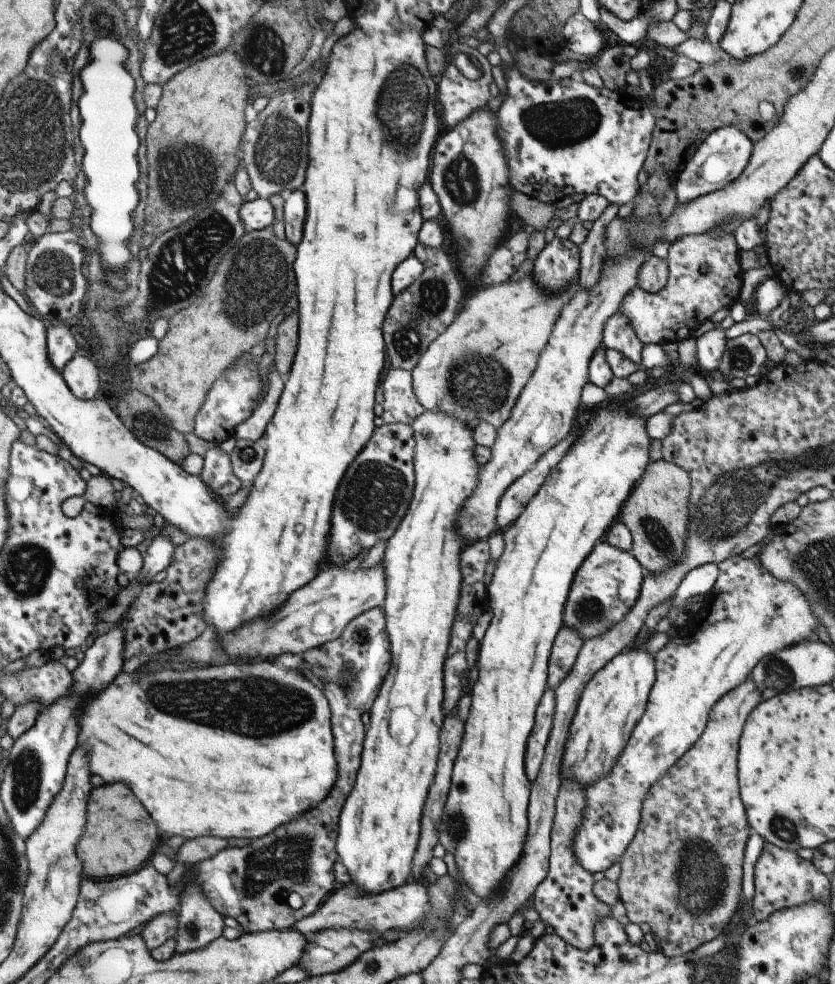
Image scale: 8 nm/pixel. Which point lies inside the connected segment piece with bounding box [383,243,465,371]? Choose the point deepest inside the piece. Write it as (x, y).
(431, 300)

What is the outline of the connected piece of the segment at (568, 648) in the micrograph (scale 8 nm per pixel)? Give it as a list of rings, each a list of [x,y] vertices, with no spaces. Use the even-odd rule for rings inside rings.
[[[561,625],[553,640],[547,666],[547,686],[554,689],[569,674],[575,657],[581,648],[582,640],[571,630]]]

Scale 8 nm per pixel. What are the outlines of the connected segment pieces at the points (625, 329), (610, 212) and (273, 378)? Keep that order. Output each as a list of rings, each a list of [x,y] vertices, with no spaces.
[[[616,312],[607,318],[603,326],[601,342],[604,349],[616,350],[623,354],[629,362],[639,366],[642,344],[637,340],[635,332],[631,330],[631,324],[627,316],[623,316],[623,312]]]
[[[607,204],[605,210],[592,222],[585,240],[578,246],[580,267],[577,285],[581,288],[595,286],[599,278],[599,270],[602,266],[603,254],[605,254],[605,248],[603,248],[605,228],[611,220],[615,220],[618,208],[617,204]]]
[[[271,367],[267,369],[268,390],[251,416],[235,426],[233,437],[237,439],[258,439],[273,415],[276,402],[280,396],[283,384],[276,371]]]

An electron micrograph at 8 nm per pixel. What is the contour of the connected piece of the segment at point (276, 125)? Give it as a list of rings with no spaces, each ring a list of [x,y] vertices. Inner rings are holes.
[[[302,88],[276,94],[269,99],[266,106],[257,113],[253,120],[246,122],[239,146],[241,148],[241,163],[249,176],[251,188],[260,198],[267,199],[269,196],[275,196],[281,192],[288,193],[303,184],[303,174],[305,174],[308,156],[309,95],[310,92]]]

